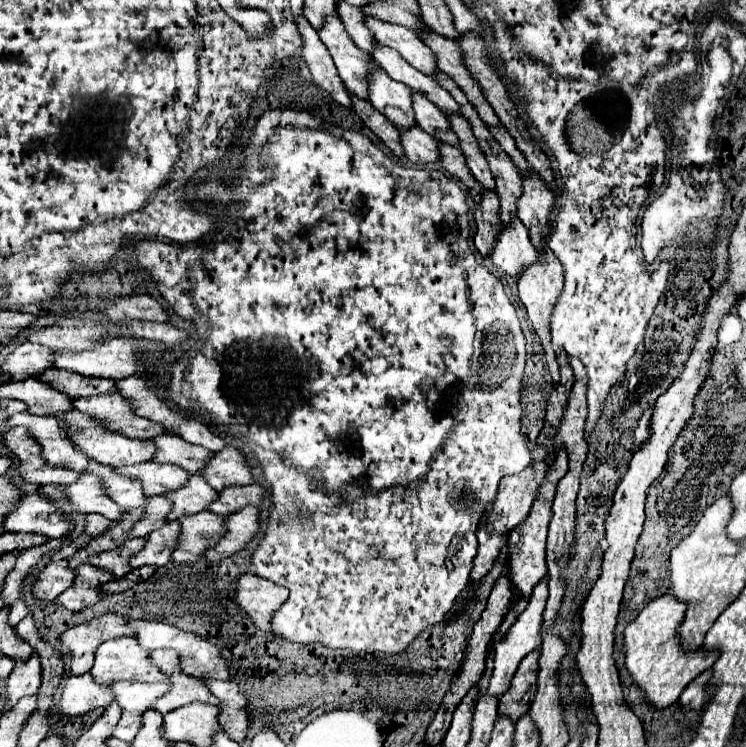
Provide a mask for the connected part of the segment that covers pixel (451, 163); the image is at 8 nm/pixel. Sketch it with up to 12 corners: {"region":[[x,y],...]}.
{"region":[[438,142],[440,164],[450,176],[476,192],[482,186],[464,166],[456,146]]}

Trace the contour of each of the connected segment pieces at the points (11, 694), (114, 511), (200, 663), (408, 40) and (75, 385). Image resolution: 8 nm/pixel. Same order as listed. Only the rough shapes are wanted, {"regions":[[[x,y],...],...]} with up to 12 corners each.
{"regions":[[[40,660],[16,664],[6,678],[6,706],[14,708],[40,686]],[[92,474],[66,484],[74,512],[116,520],[124,508],[100,490]],[[132,620],[146,650],[176,650],[184,674],[228,680],[220,650],[202,636]],[[378,18],[364,24],[380,44],[432,76],[436,62],[414,30]],[[48,368],[36,376],[72,398],[112,394],[106,378]]]}

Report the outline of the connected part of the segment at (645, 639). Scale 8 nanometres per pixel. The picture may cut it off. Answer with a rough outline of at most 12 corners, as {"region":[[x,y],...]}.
{"region":[[664,594],[624,630],[626,670],[654,712],[716,654],[676,638],[684,602]]}

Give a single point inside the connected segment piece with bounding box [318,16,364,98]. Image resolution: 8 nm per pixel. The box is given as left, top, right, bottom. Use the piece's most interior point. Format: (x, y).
(346, 55)

